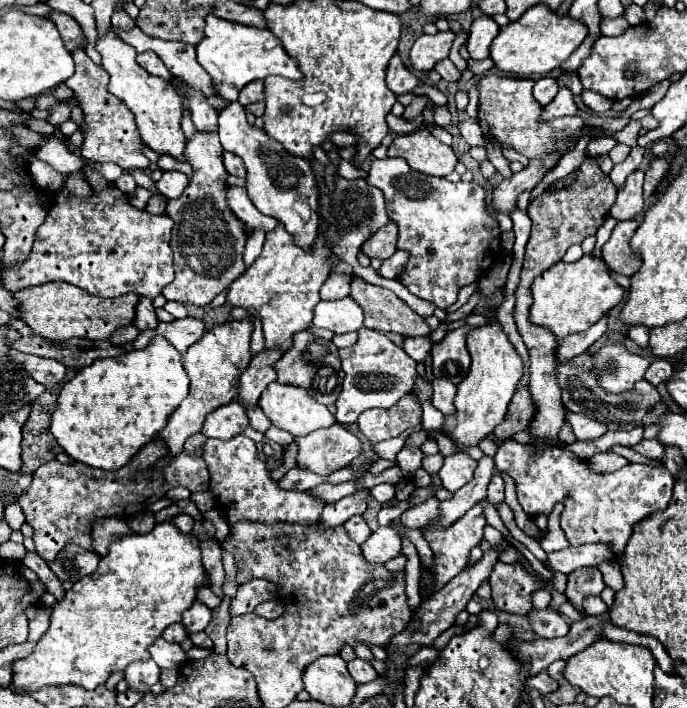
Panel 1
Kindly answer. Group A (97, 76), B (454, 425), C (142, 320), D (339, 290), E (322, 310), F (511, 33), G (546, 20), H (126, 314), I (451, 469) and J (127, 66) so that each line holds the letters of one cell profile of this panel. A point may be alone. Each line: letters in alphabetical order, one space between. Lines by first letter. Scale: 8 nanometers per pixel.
A
B
C
D
E
F G
H
I
J

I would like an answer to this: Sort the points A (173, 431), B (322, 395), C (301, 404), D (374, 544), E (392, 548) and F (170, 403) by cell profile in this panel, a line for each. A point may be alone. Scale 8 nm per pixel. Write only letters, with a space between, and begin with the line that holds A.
A
B
C
D E
F

